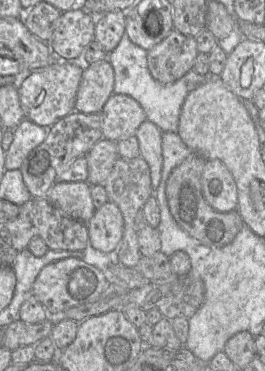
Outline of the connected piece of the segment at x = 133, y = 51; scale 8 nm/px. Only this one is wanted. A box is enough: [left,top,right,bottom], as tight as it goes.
[107,32,207,132]

